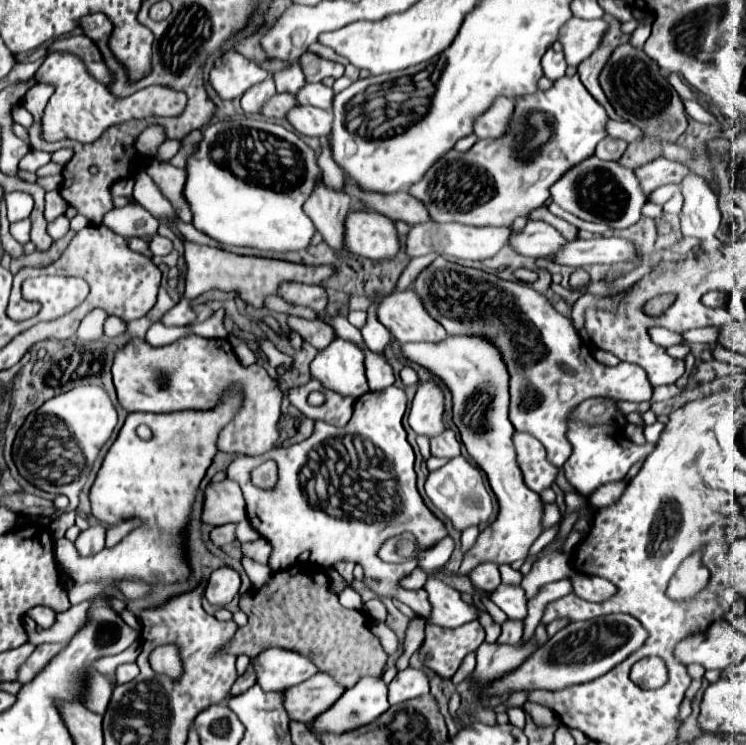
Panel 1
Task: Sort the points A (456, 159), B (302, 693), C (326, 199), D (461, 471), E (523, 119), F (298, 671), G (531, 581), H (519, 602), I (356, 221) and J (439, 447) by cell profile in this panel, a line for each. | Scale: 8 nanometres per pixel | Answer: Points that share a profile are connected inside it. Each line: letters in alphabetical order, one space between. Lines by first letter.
A E
B
C
D
F
G
H
I
J

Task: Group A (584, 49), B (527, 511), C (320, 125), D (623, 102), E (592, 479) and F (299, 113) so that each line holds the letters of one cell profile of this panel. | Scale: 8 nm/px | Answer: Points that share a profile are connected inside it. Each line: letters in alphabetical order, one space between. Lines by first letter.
A
B
C F
D
E

